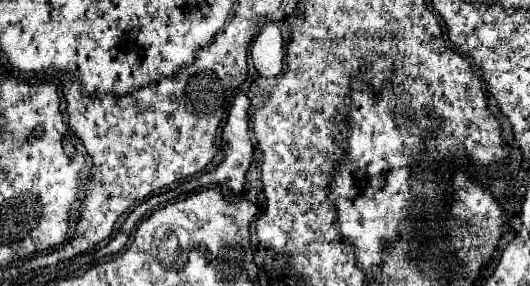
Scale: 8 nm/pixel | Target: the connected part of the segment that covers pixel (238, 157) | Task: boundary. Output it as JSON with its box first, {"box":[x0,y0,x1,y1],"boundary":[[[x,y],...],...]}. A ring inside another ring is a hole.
{"box":[200,94,252,192],"boundary":[[[236,94],[226,126],[224,126],[224,162],[218,164],[212,172],[200,178],[200,184],[218,184],[234,192],[240,192],[244,186],[244,174],[252,162],[252,142],[250,142],[250,100],[244,94]]]}

